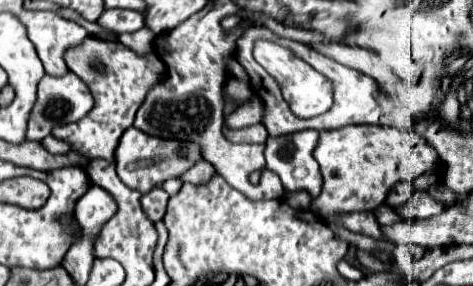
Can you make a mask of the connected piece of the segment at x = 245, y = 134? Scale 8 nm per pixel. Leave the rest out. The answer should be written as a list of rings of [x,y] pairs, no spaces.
[[[256,123],[256,125],[250,125],[250,127],[238,129],[238,131],[226,129],[224,137],[232,143],[264,143],[266,137],[268,137],[268,131],[262,123]]]

